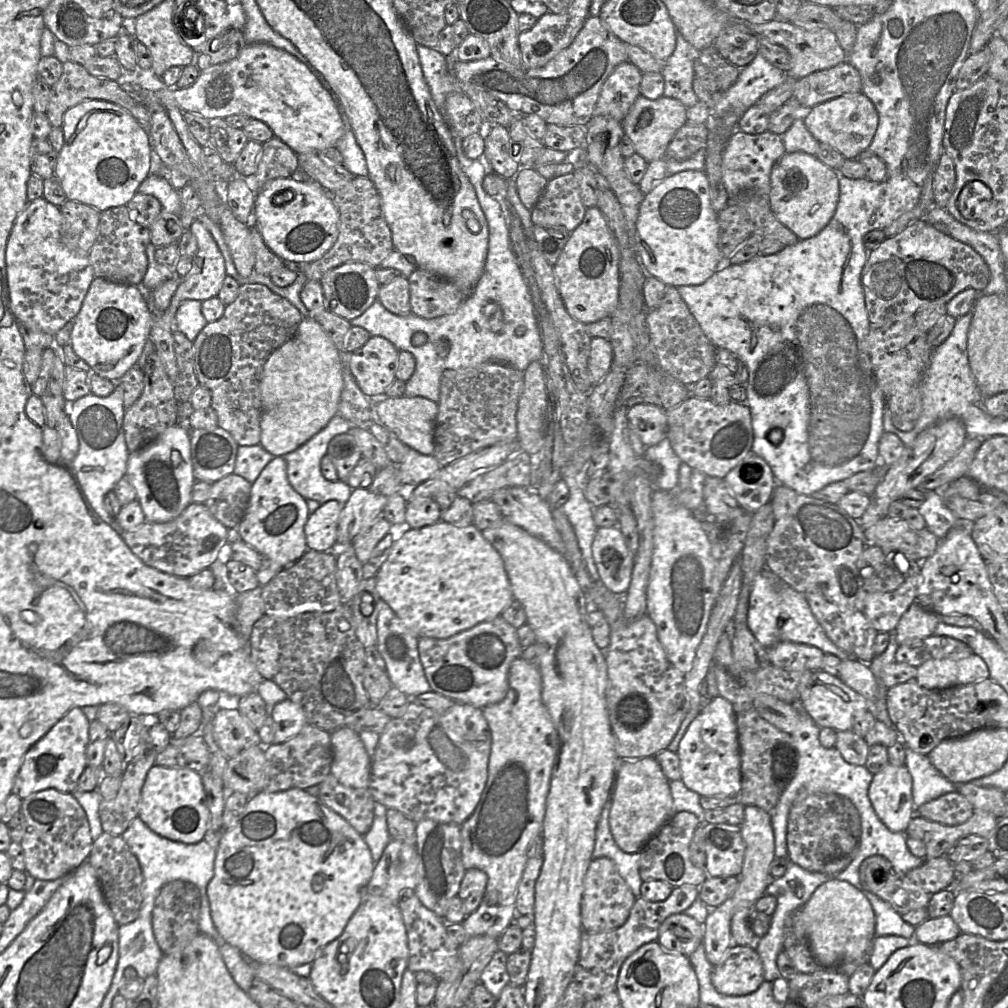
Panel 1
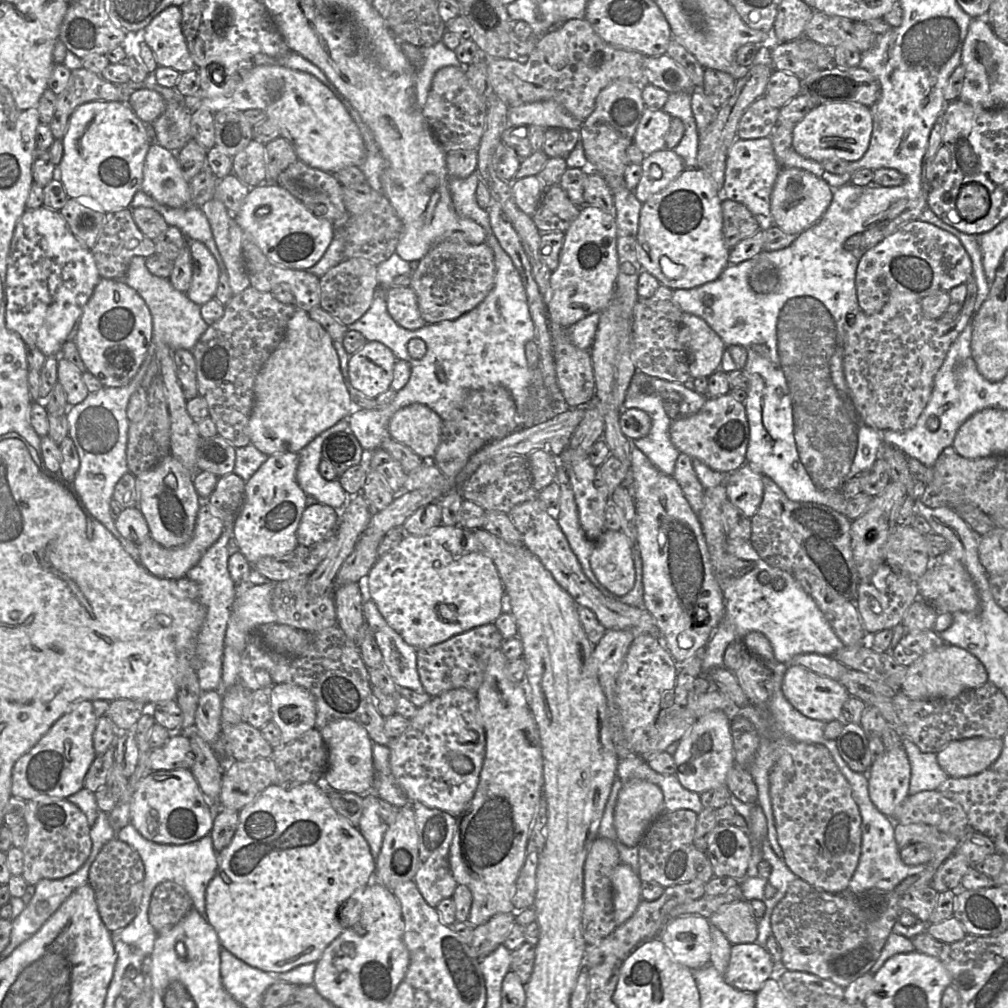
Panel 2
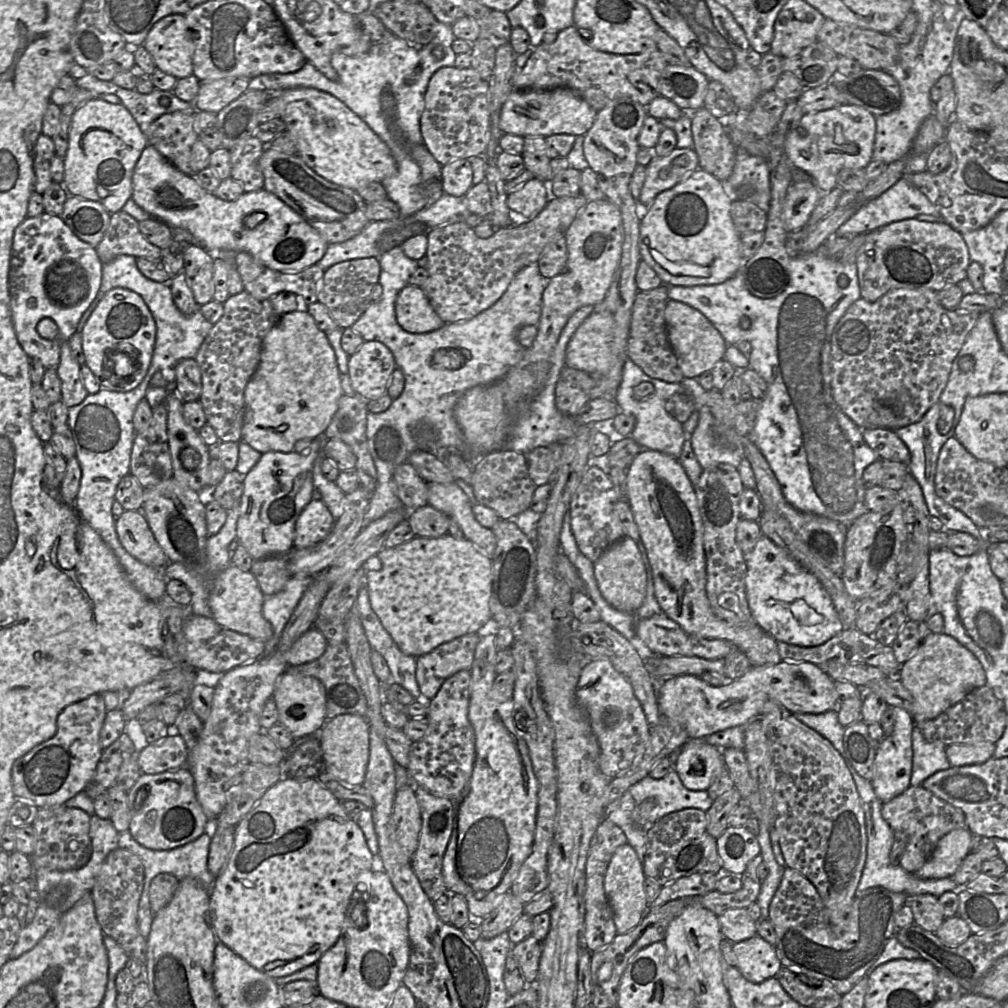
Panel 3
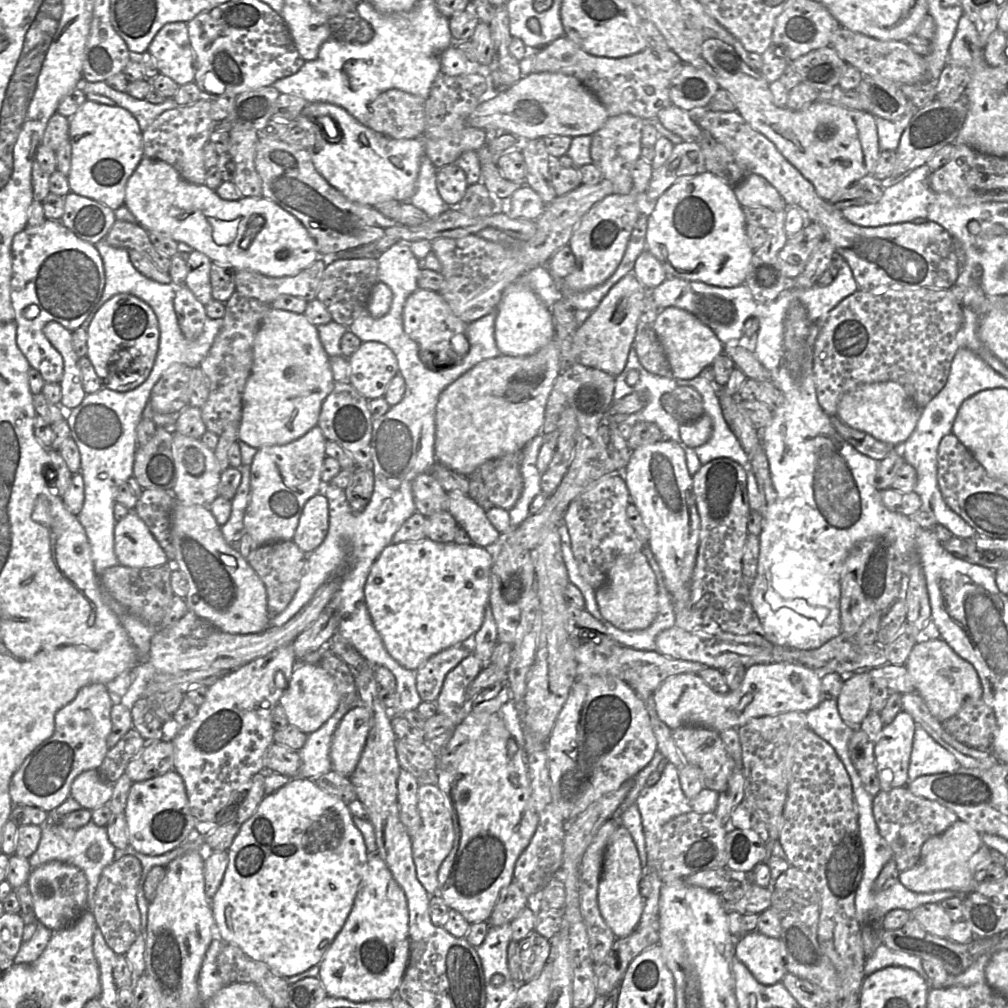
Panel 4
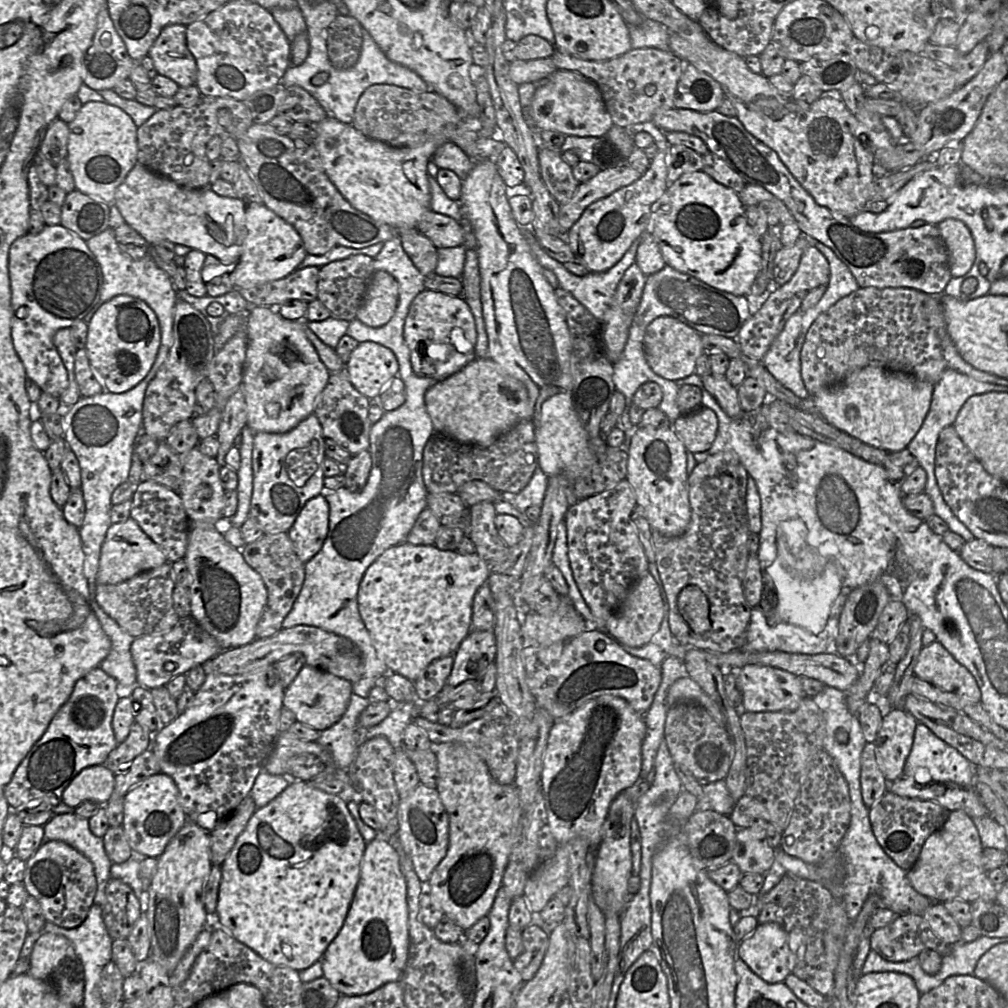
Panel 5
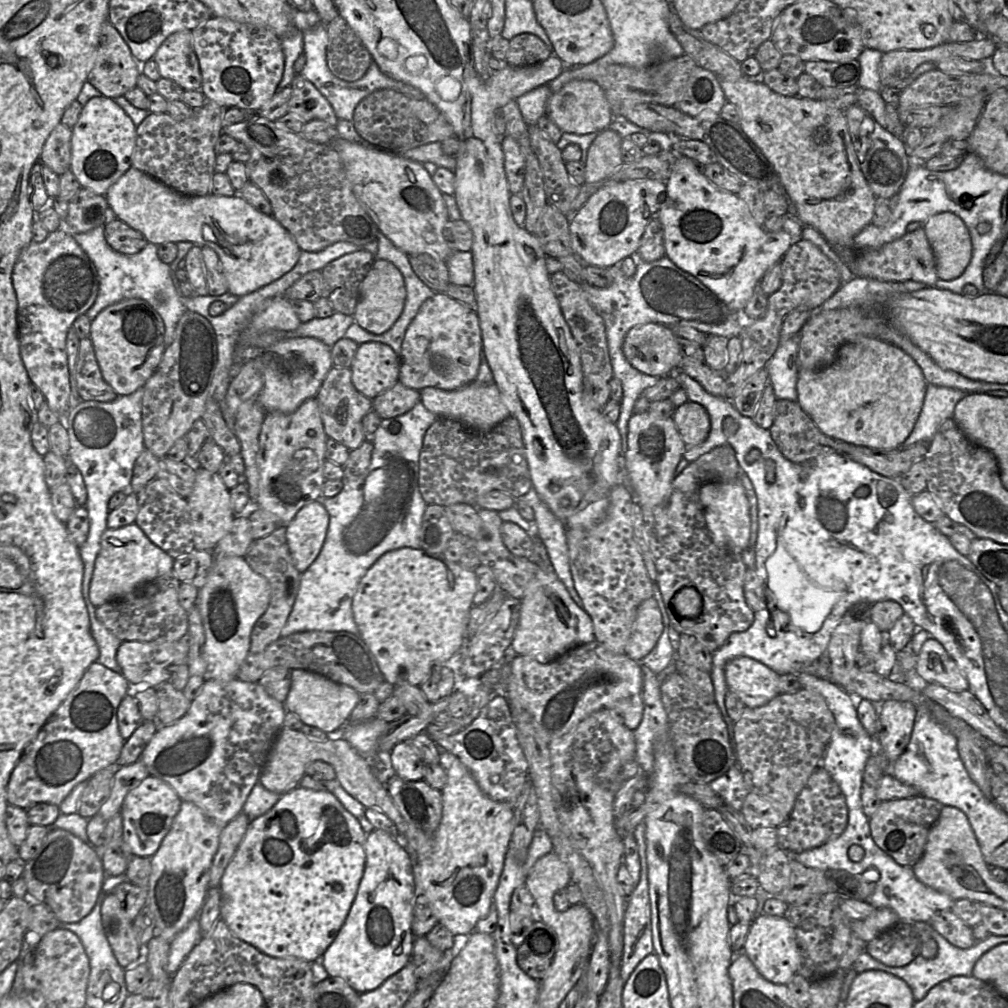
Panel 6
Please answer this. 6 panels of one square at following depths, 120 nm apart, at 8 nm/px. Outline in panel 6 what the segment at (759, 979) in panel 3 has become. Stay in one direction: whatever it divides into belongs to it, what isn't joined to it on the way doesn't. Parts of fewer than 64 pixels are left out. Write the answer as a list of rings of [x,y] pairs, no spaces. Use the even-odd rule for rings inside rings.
[[[756,915],[747,933],[743,952],[759,974],[774,984],[787,984],[798,972],[800,952],[795,930],[785,916]]]

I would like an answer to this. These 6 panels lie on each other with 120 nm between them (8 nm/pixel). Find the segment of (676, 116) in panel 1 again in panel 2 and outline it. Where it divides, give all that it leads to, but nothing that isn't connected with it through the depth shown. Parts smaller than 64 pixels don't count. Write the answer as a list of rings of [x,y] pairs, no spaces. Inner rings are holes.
[[[663,109],[646,110],[638,124],[634,144],[646,155],[666,148],[666,135],[670,129],[672,117]]]

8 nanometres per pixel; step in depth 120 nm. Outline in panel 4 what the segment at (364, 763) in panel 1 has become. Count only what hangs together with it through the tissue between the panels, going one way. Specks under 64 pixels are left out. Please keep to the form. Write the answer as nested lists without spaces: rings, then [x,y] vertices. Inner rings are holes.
[[[365,707],[350,709],[336,728],[330,747],[332,770],[346,777],[355,771],[368,734],[372,713]]]

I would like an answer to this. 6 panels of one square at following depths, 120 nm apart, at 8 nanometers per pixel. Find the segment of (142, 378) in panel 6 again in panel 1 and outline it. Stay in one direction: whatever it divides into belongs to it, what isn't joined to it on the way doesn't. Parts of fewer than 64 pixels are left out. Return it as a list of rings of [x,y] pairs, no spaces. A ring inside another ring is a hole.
[[[95,277],[74,318],[70,344],[92,371],[118,382],[137,362],[152,327],[152,306],[141,285],[123,284]]]

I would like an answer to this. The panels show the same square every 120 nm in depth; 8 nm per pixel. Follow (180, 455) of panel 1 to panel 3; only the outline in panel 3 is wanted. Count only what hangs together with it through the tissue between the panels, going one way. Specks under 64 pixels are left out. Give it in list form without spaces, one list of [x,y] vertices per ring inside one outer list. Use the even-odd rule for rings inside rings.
[[[174,478],[144,489],[143,512],[153,535],[169,562],[182,563],[190,571],[207,573],[206,544],[209,538],[205,518],[205,503],[198,493]]]

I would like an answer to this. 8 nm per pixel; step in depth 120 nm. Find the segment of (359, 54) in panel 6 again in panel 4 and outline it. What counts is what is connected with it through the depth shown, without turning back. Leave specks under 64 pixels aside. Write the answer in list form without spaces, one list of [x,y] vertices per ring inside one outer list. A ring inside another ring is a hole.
[[[355,11],[329,18],[331,38],[342,44],[365,44],[374,31],[371,25]]]

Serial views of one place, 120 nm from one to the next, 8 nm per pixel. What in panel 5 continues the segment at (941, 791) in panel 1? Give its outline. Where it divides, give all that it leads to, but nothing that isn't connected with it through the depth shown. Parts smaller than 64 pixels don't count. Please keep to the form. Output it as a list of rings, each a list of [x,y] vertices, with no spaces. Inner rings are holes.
[[[918,722],[911,752],[904,765],[903,775],[919,783],[953,782],[966,788],[974,788],[975,768],[958,750],[936,736],[925,724]]]

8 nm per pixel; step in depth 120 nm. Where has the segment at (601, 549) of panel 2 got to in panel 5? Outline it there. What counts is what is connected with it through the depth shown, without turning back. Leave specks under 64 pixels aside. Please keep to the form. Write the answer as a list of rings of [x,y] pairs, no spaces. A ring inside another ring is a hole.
[[[648,572],[632,585],[620,609],[608,619],[605,631],[620,645],[638,648],[649,643],[659,630],[663,617],[660,590],[657,582]]]

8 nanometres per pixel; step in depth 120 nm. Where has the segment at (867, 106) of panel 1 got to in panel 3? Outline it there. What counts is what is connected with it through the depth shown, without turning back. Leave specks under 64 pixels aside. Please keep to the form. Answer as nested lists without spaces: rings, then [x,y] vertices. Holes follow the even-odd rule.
[[[840,104],[834,108],[804,114],[796,128],[789,131],[784,140],[784,152],[794,169],[807,174],[823,193],[837,187],[837,174],[843,168],[864,169],[872,161],[876,133],[876,118],[863,107]]]

